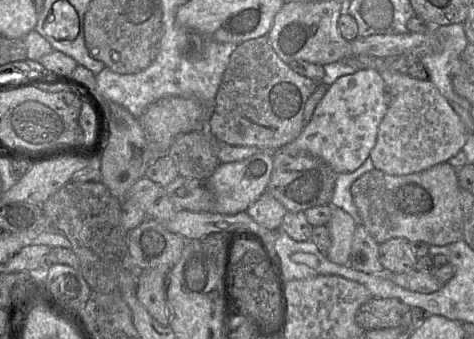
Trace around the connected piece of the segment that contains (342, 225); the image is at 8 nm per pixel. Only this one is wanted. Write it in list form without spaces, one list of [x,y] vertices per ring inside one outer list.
[[[331,204],[330,207],[331,217],[326,226],[330,232],[331,246],[326,256],[335,264],[348,265],[356,223],[343,209]]]

